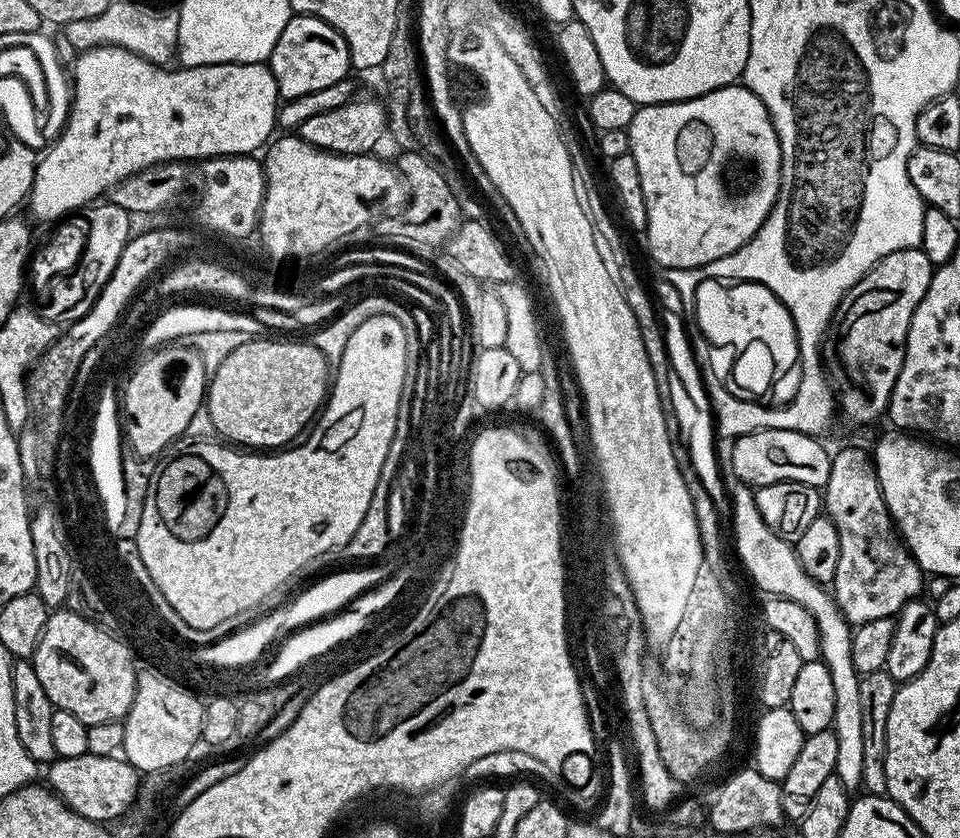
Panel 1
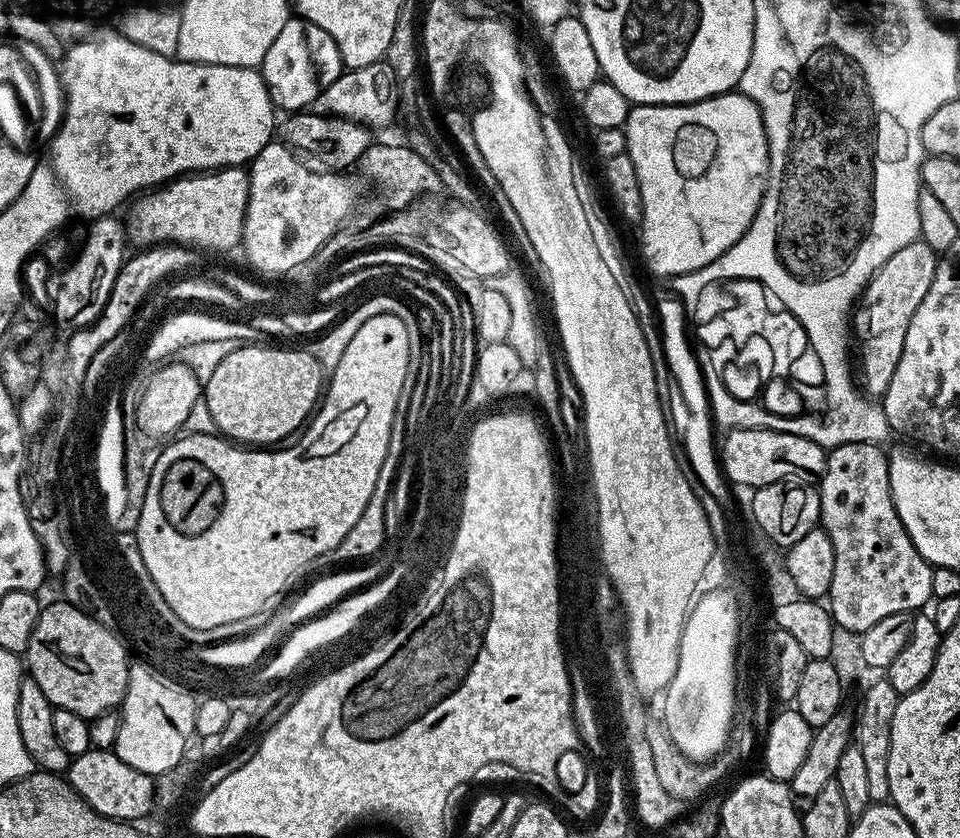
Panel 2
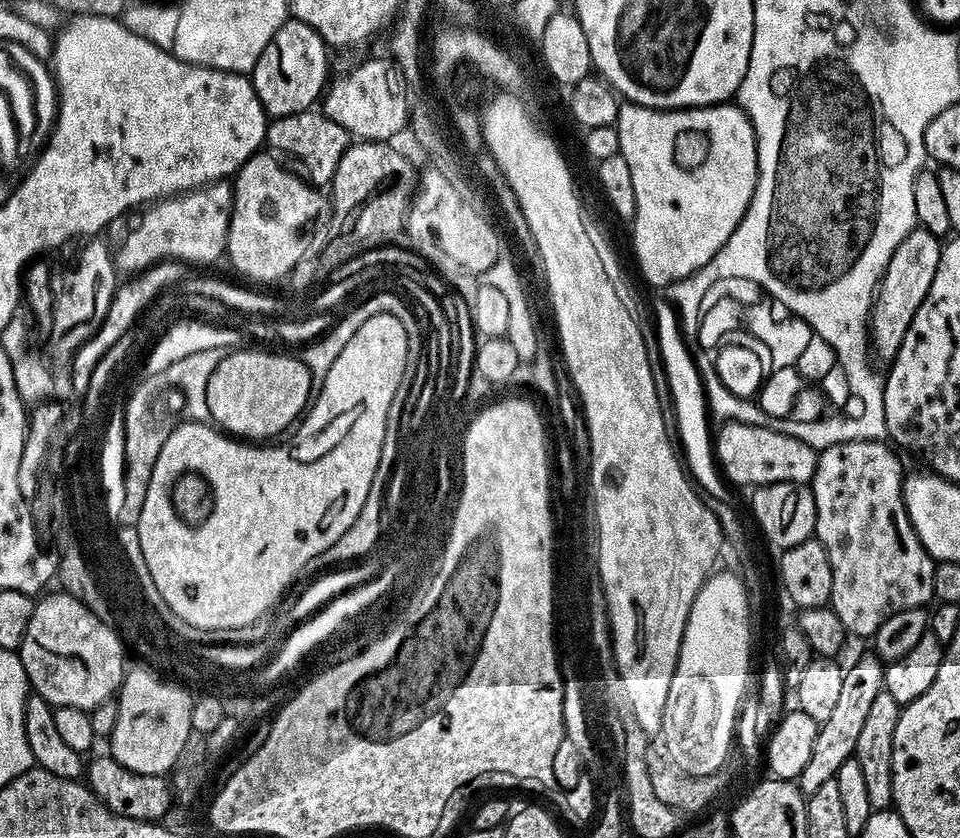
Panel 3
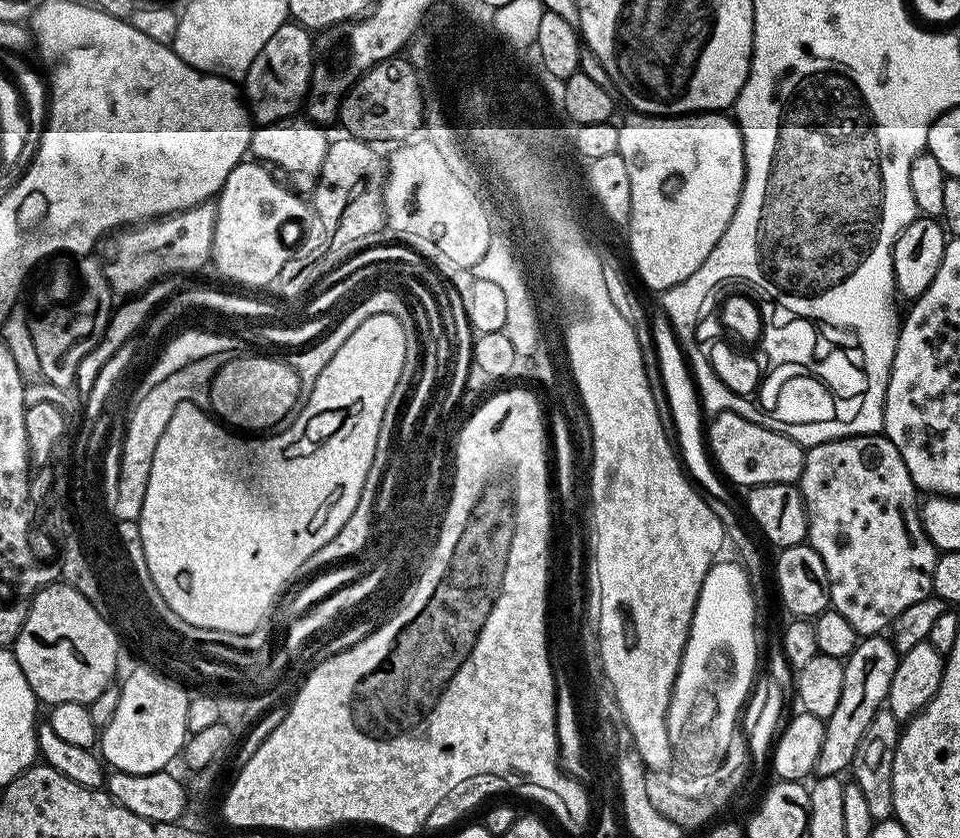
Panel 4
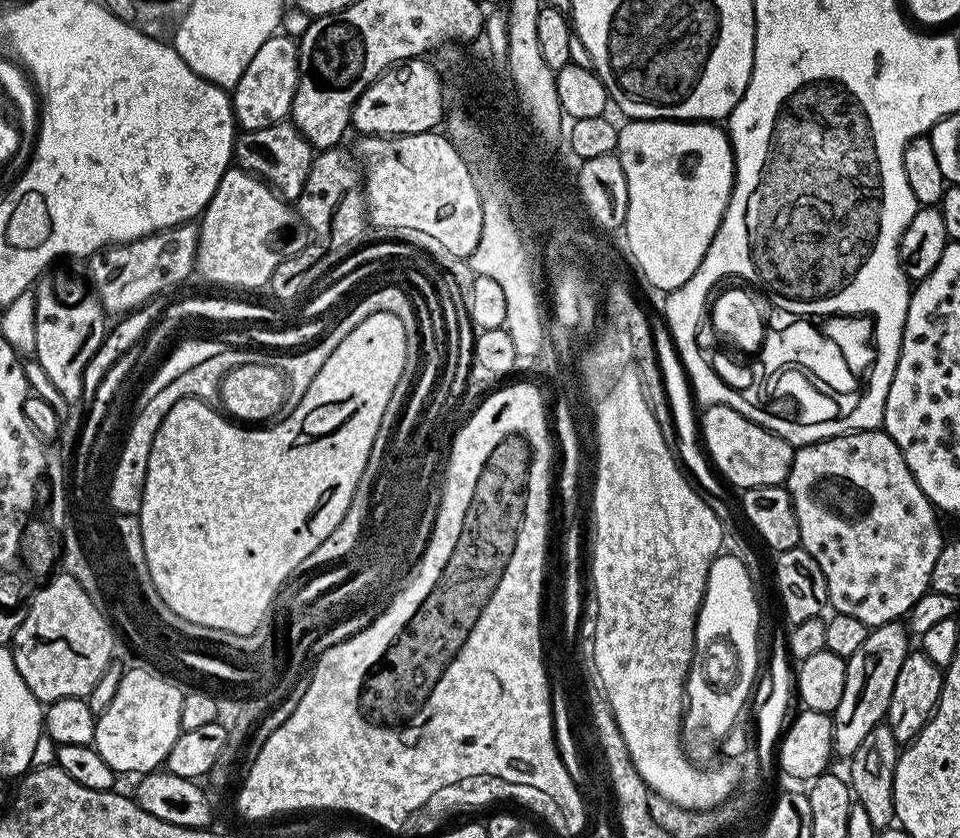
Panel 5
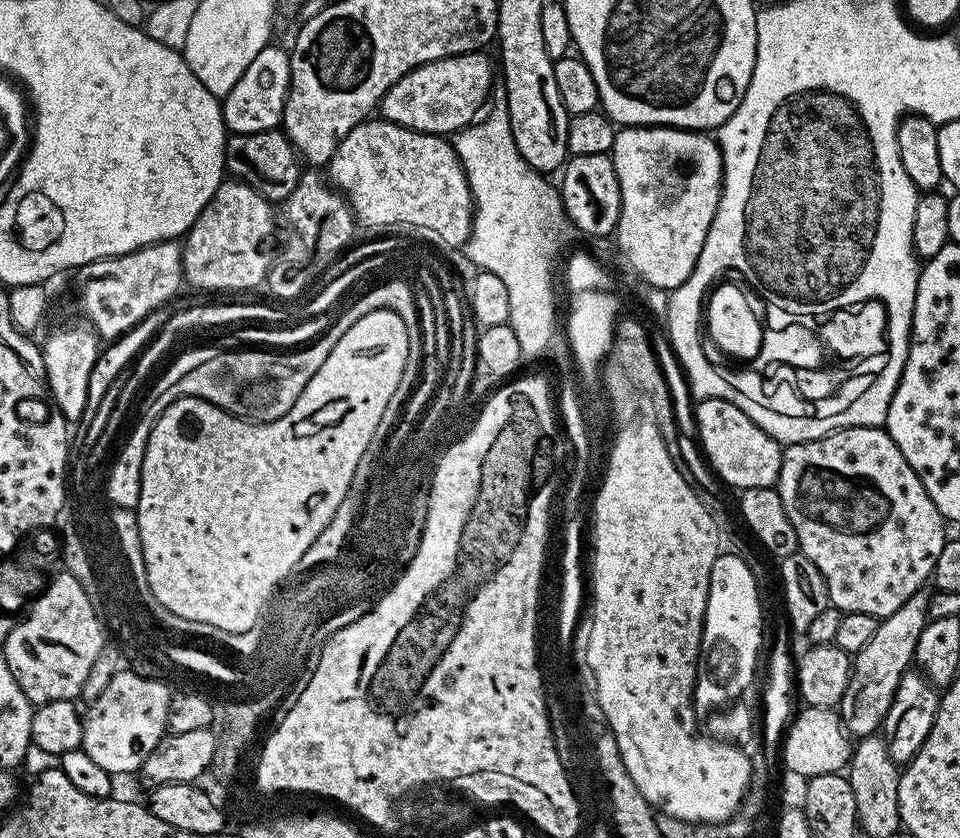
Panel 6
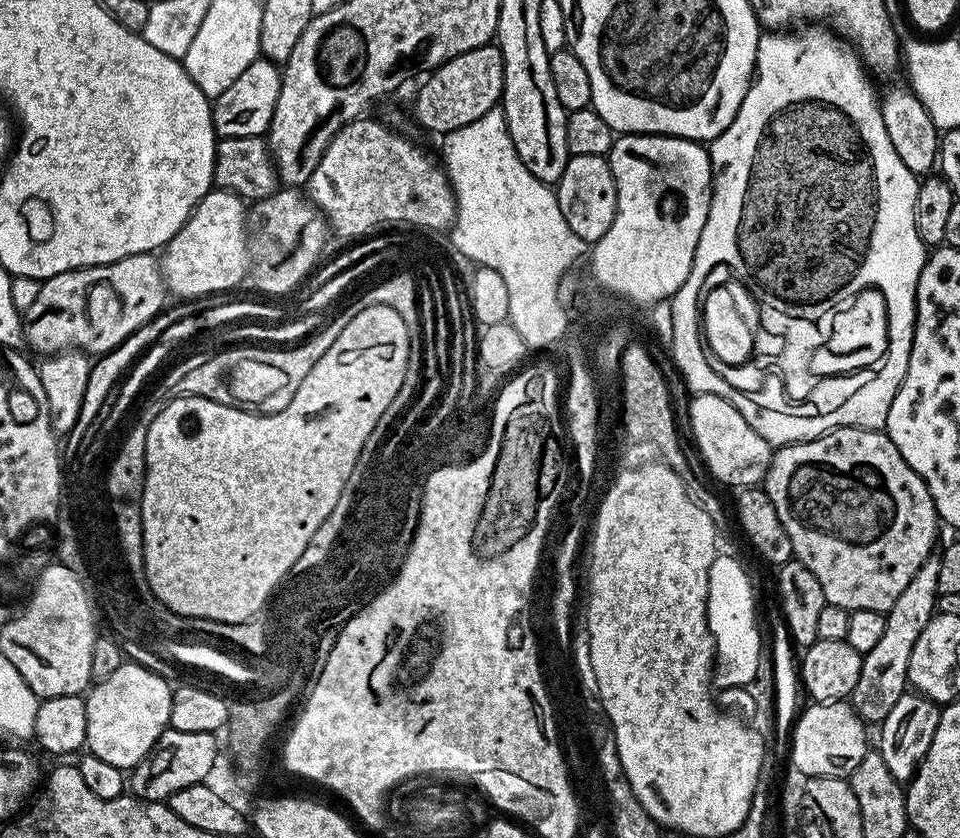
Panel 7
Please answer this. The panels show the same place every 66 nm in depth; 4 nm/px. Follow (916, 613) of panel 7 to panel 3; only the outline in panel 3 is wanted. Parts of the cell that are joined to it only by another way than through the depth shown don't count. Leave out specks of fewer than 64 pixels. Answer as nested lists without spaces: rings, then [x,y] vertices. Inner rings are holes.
[[[875,654],[862,657],[853,668],[844,668],[838,702],[834,705],[830,718],[826,718],[826,722],[819,725],[814,738],[814,750],[810,750],[810,762],[802,766],[802,774],[798,778],[798,787],[805,797],[812,796],[814,790],[819,790],[824,783],[835,780],[838,770],[842,770],[842,762],[855,757],[858,733],[866,723],[870,705],[874,698],[878,698],[878,694],[884,691],[884,670],[885,665]]]

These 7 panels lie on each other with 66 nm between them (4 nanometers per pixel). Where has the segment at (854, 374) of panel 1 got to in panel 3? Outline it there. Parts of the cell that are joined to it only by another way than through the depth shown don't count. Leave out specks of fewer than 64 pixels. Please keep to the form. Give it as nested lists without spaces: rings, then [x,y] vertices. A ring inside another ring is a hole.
[[[919,226],[913,228],[910,234],[906,234],[906,238],[902,238],[902,242],[894,250],[890,262],[884,268],[884,275],[880,278],[870,313],[870,344],[871,347],[872,344],[876,347],[878,355],[891,358],[900,349],[902,338],[906,334],[918,306],[922,306],[922,302],[930,290],[930,282],[934,282],[934,274],[938,270],[941,251],[941,237],[930,234],[930,230]]]

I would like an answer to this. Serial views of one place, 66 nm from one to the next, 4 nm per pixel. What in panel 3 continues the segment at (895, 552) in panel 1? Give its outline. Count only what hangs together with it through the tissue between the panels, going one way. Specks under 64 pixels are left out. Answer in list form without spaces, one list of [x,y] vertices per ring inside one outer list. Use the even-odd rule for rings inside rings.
[[[847,440],[841,444],[831,444],[828,448],[819,449],[816,457],[816,469],[810,481],[814,502],[816,503],[816,531],[814,536],[815,539],[819,540],[830,558],[830,570],[832,571],[830,607],[834,610],[834,614],[838,614],[838,618],[842,618],[845,633],[851,635],[853,632],[856,636],[875,637],[878,626],[882,626],[882,622],[886,622],[886,618],[890,618],[890,614],[898,614],[898,610],[924,608],[927,605],[927,600],[931,601],[933,599],[932,587],[934,586],[936,564],[929,552],[922,546],[922,542],[906,514],[906,506],[904,505],[905,475],[902,471],[900,472],[900,460],[895,454],[897,455],[887,443],[878,440]]]

